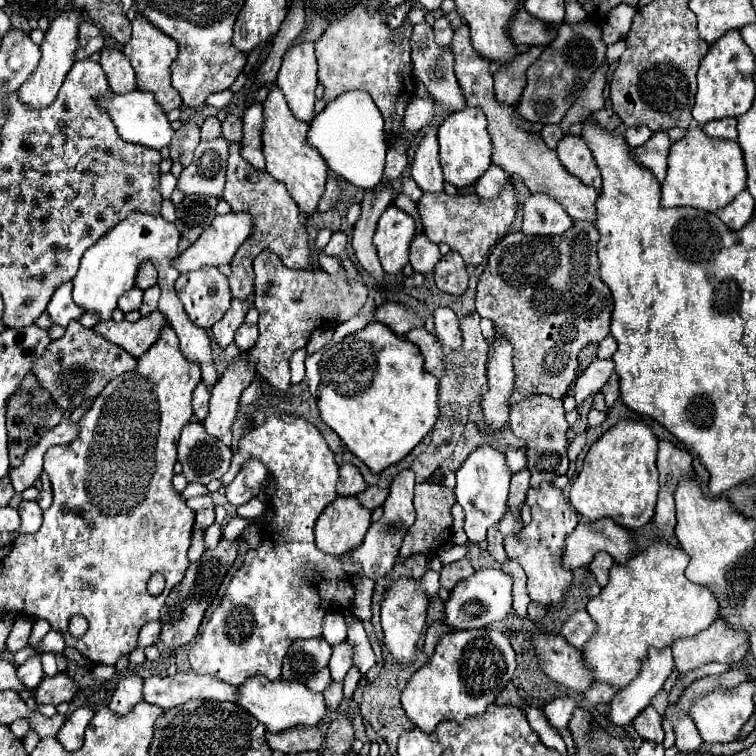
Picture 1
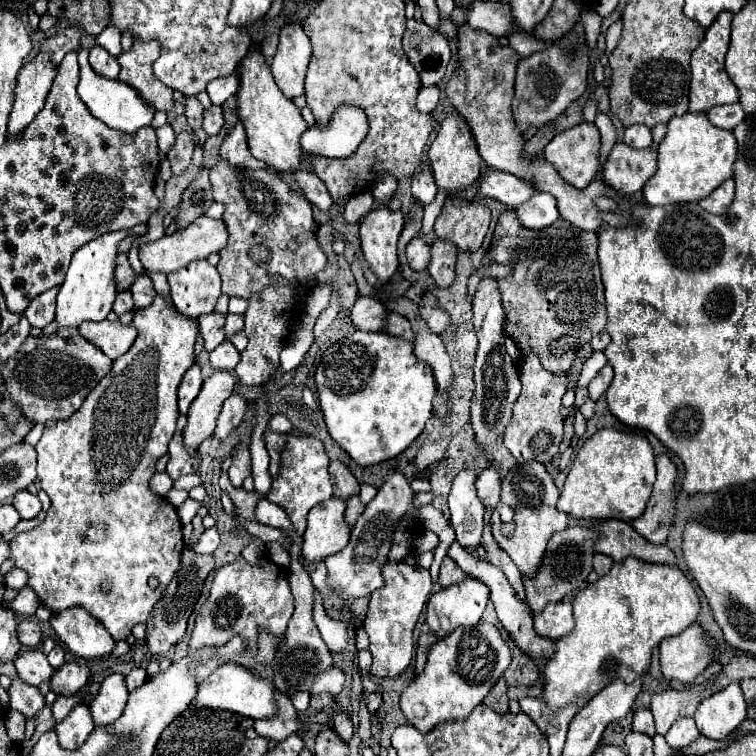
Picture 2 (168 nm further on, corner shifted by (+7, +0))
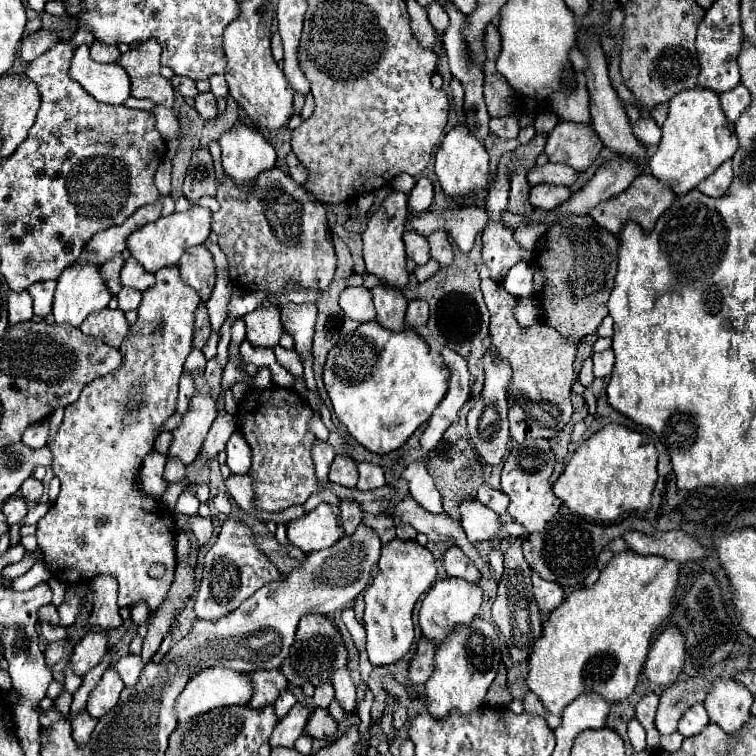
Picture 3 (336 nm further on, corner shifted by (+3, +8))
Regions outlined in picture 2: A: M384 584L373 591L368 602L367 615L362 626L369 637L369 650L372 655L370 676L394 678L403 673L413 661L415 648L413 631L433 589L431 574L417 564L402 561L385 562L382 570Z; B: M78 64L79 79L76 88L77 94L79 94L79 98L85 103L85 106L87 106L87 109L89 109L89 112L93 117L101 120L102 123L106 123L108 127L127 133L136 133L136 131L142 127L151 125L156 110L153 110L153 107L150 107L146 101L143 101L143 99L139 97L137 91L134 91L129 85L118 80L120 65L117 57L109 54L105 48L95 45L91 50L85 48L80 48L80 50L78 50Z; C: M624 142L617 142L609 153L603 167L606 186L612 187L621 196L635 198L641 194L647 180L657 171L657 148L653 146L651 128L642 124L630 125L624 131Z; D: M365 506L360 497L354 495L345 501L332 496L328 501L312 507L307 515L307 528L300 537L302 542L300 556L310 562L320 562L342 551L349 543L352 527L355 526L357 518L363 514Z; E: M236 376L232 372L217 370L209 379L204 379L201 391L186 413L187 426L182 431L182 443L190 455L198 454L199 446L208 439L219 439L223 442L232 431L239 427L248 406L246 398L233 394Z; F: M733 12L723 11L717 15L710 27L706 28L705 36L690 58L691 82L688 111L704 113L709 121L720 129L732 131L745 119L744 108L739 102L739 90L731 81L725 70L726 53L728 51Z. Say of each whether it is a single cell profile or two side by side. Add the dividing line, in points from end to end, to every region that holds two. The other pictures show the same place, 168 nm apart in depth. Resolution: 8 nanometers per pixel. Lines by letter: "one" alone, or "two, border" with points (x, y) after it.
A: one
B: two, border (90, 50), (88, 62), (91, 69), (97, 74), (117, 79)
C: two, border (623, 142), (636, 148), (651, 147)
D: two, border (345, 501), (344, 520), (351, 528)
E: two, border (232, 394), (221, 404), (210, 438)
F: two, border (738, 102), (716, 104), (711, 106), (706, 112)

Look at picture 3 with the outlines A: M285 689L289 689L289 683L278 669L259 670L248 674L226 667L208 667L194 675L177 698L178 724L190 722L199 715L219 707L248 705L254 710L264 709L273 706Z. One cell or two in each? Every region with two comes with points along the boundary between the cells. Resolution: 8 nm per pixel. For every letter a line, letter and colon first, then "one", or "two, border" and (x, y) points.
A: two, border (250, 674), (249, 678), (252, 681), (253, 693), (248, 704)

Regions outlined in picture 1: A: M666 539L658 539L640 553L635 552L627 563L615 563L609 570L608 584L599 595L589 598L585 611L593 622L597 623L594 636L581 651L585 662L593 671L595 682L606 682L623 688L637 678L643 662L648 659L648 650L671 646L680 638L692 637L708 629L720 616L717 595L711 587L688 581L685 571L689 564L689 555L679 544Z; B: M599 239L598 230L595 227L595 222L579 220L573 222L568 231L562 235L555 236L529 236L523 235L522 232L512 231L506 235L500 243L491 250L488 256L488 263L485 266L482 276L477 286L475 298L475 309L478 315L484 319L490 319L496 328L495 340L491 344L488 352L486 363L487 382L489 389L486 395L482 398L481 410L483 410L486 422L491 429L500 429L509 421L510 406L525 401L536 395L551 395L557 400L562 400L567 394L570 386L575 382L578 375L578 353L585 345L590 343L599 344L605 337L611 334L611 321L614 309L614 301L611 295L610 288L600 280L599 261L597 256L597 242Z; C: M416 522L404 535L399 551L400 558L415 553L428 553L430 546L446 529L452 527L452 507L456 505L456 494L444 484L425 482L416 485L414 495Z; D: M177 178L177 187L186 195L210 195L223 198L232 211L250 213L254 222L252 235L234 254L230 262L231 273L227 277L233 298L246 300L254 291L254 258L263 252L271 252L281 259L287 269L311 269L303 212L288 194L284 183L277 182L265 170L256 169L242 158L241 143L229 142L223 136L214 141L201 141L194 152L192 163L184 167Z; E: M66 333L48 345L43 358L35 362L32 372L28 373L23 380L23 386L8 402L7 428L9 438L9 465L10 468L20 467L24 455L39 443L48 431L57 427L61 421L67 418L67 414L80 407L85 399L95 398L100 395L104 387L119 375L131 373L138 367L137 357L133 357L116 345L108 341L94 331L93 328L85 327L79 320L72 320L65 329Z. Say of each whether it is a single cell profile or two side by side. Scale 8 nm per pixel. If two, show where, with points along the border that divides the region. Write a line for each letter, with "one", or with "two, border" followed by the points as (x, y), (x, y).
A: one
B: two, border (496, 333), (511, 346), (514, 376), (507, 397), (511, 405)
C: one
D: two, border (230, 142), (228, 145), (223, 197)
E: two, border (33, 371), (38, 382), (51, 394), (52, 399), (66, 414)

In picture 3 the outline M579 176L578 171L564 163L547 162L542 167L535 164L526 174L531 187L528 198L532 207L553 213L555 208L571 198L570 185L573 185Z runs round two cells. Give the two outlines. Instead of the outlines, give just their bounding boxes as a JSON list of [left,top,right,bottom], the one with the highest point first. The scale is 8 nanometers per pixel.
[[526,162,580,187],[528,185,572,213]]

